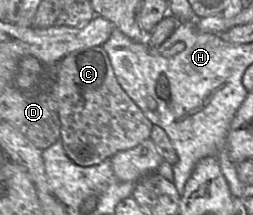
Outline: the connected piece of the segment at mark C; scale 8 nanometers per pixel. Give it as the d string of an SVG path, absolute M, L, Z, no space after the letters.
M102 45L68 54L57 63L55 75L54 100L58 107L61 141L66 155L75 164L98 165L119 151L151 139L153 123L118 83Z

